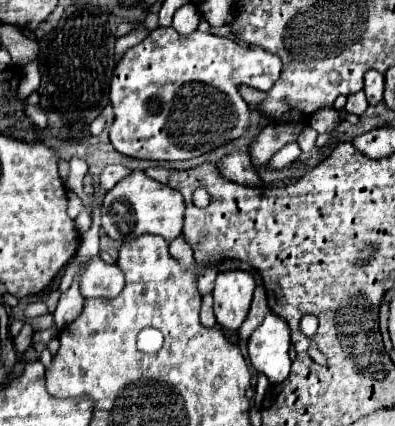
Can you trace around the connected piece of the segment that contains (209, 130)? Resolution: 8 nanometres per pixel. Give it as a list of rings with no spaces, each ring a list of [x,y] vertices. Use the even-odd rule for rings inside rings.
[[[160,26],[144,42],[130,48],[114,68],[110,82],[110,102],[114,106],[110,142],[120,154],[140,160],[190,160],[202,156],[240,138],[250,128],[250,108],[238,88],[250,86],[268,92],[278,80],[280,70],[282,60],[260,46],[240,46],[232,38],[200,30],[182,36],[174,28]]]

